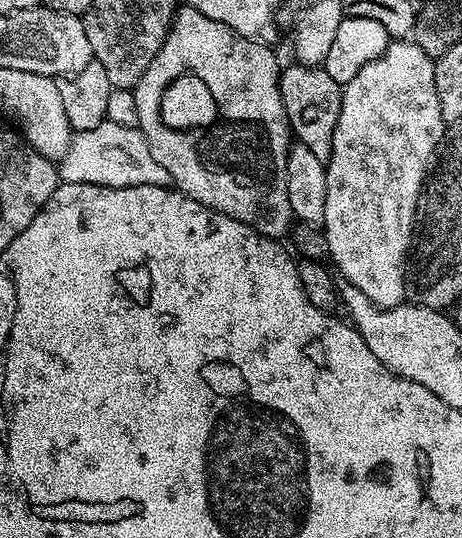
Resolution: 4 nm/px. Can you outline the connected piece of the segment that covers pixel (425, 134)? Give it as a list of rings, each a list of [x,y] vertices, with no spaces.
[[[413,41],[388,42],[385,53],[381,53],[381,57],[369,61],[369,65],[365,65],[365,69],[361,69],[361,73],[357,73],[357,77],[353,77],[353,81],[349,81],[343,87],[343,104],[341,113],[337,117],[337,129],[333,133],[333,149],[325,161],[327,169],[325,221],[321,230],[327,236],[327,254],[330,262],[332,260],[339,266],[338,274],[340,276],[343,274],[342,278],[346,282],[354,285],[361,293],[365,293],[365,297],[369,297],[369,301],[382,308],[397,307],[404,302],[407,252],[410,251],[413,242],[417,201],[423,188],[423,179],[427,176],[427,169],[431,166],[432,158],[445,130],[445,124],[441,117],[441,105],[437,102],[437,85],[433,85],[434,72],[435,64],[432,58],[427,56]]]

